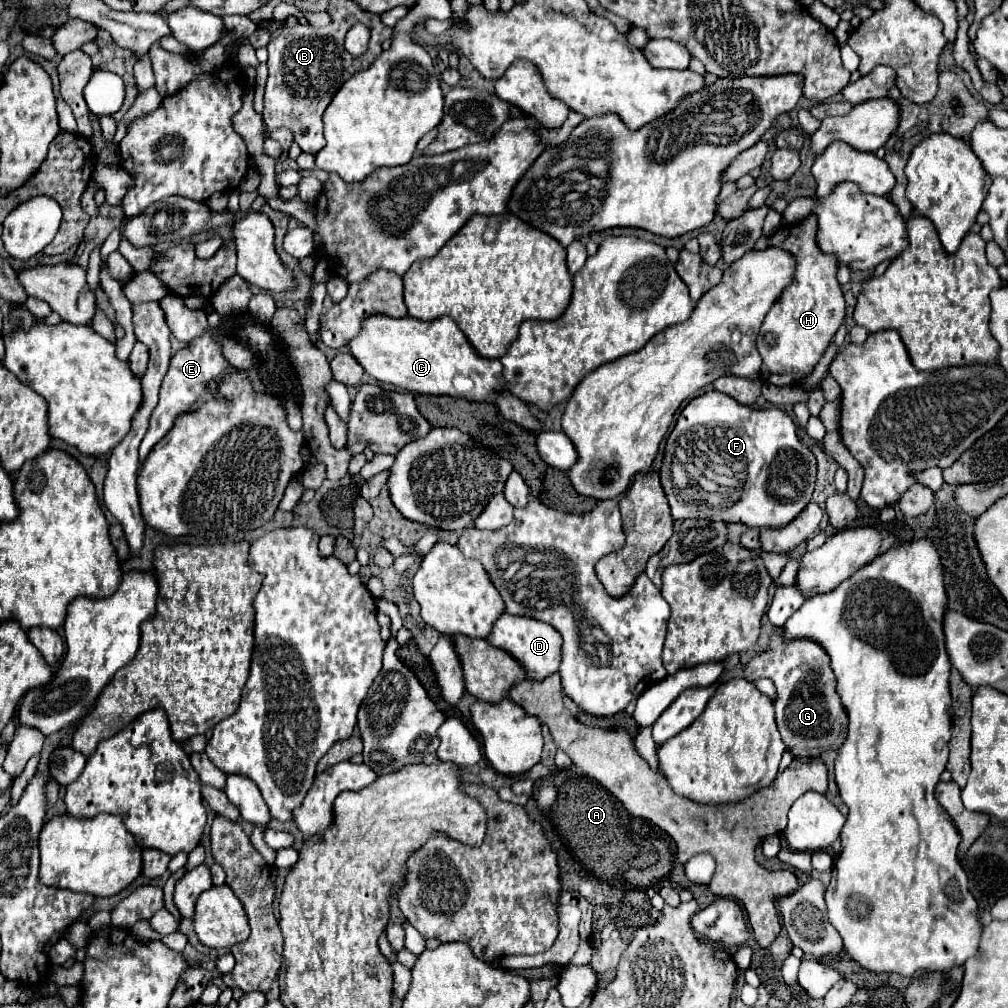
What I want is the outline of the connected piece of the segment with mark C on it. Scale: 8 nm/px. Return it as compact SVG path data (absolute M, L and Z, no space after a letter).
M374 315L366 321L360 335L350 341L350 351L374 379L402 387L410 393L492 401L494 395L506 391L500 359L478 355L450 317L416 321L412 317L392 319L386 315Z

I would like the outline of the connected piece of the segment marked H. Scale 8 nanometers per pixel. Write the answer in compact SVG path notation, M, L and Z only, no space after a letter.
M810 215L800 223L782 225L770 239L772 247L780 247L796 257L794 281L772 305L758 333L758 351L762 355L760 375L774 385L790 385L794 381L802 381L820 361L838 327L844 323L844 295L836 279L840 263L836 255L820 251L816 243L816 223L818 219Z

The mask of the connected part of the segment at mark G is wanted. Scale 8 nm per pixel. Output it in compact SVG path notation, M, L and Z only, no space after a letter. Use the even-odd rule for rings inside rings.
M774 627L768 649L760 655L754 655L744 665L744 679L760 679L768 677L776 685L776 723L778 731L784 739L786 749L798 759L806 759L806 751L840 751L846 741L848 717L842 701L838 699L834 671L830 667L830 657L824 647L818 647L812 639L790 639L786 643L782 639L782 627Z

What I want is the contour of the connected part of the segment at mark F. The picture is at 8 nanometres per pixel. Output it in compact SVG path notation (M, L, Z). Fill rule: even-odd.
M706 391L684 407L664 451L660 479L674 519L706 517L710 521L744 523L748 527L784 527L810 503L814 491L816 459L800 443L792 417L776 407L742 407L742 403L720 391ZM700 447L712 451L712 455L704 457L704 465L710 461L718 469L684 465L686 457L690 457L686 453L692 451L694 455L694 449L702 451ZM674 469L686 471L686 477L680 471L676 475ZM676 481L690 483L678 487Z

